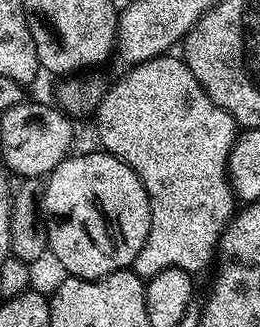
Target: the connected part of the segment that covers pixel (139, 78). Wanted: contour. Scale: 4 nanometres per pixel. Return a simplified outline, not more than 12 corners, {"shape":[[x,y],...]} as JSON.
{"shape":[[184,60],[104,90],[100,148],[145,173],[131,268],[197,275],[235,213],[234,119]]}

